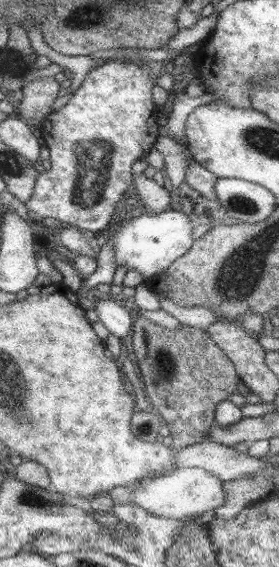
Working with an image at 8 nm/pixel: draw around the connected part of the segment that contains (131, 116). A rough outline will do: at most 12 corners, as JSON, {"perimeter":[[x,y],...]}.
{"perimeter":[[101,62],[40,124],[25,203],[105,233],[158,136],[148,70]]}

